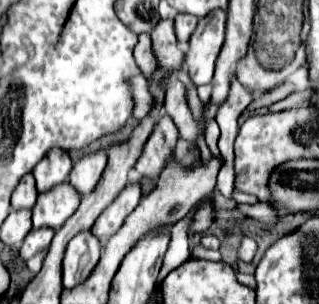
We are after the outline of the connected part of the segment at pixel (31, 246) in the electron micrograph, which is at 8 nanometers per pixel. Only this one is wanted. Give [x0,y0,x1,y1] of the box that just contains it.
[20,228,54,260]

